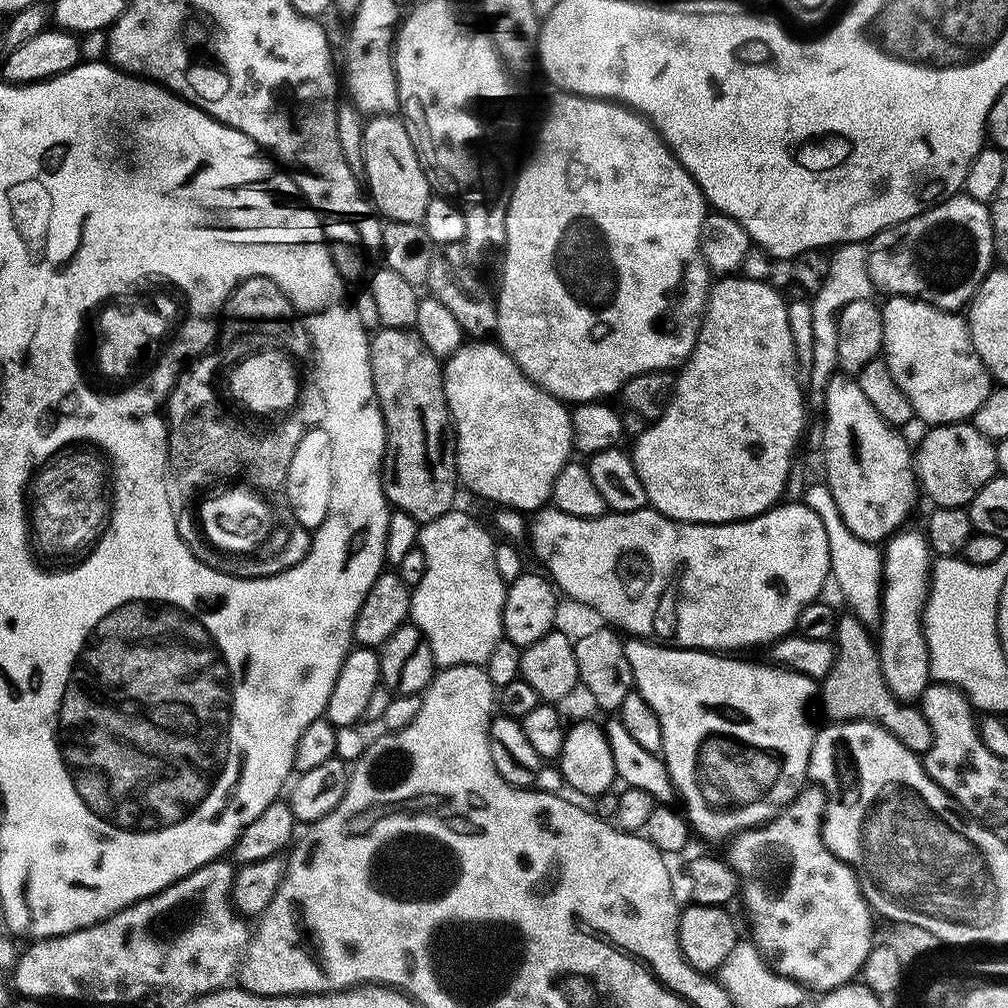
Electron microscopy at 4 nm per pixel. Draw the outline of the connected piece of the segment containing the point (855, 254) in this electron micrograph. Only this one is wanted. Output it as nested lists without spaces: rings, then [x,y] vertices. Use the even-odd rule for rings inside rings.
[[[850,244],[838,248],[831,257],[828,276],[823,287],[813,299],[814,314],[814,340],[815,356],[813,377],[815,379],[829,380],[839,371],[840,359],[838,358],[838,330],[840,329],[840,315],[848,305],[858,301],[873,301],[878,289],[870,277],[869,252],[865,245]]]

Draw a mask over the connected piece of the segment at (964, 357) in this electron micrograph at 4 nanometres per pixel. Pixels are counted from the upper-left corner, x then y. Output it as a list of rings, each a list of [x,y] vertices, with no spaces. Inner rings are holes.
[[[894,296],[887,302],[889,304],[885,303],[882,308],[884,313],[882,356],[887,360],[898,386],[902,386],[906,398],[910,398],[915,419],[925,420],[928,426],[971,421],[976,411],[986,402],[986,398],[990,398],[994,390],[994,377],[976,352],[972,341],[972,329],[969,328],[967,319],[954,312],[944,312],[935,304],[911,300],[905,296]]]

